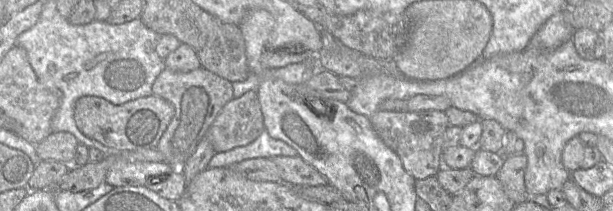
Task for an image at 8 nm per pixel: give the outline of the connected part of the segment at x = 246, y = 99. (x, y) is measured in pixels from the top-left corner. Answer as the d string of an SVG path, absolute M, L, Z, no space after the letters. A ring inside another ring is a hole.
M256 91L229 101L207 130L206 137L216 153L230 151L255 141L265 130Z

